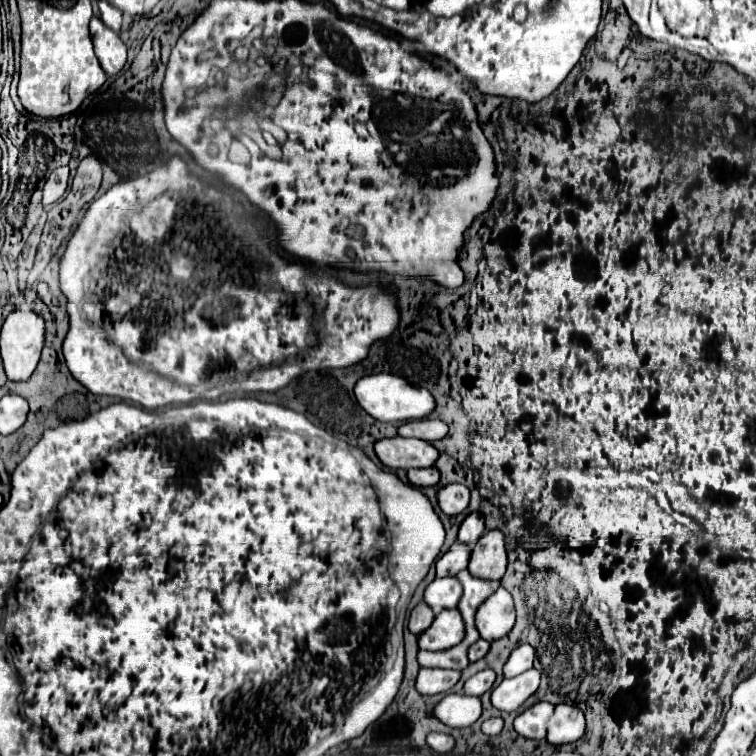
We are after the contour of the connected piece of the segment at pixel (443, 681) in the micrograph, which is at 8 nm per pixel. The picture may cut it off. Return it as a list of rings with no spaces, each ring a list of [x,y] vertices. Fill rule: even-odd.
[[[420,669],[416,679],[416,689],[422,695],[436,695],[450,691],[460,679],[460,671],[448,671],[448,669]]]

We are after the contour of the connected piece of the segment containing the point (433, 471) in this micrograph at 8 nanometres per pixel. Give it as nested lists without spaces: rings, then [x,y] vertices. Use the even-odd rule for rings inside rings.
[[[426,467],[426,469],[408,469],[408,481],[416,487],[428,487],[428,485],[438,485],[440,473],[436,467]]]

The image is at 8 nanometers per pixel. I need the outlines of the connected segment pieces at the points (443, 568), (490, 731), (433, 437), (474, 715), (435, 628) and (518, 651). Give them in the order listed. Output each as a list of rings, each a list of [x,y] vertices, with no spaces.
[[[454,543],[448,553],[444,553],[436,561],[436,577],[456,577],[460,571],[466,569],[470,561],[470,547],[462,543]]]
[[[490,717],[490,719],[486,719],[482,723],[482,733],[486,733],[486,735],[498,735],[502,731],[502,727],[504,727],[502,717]]]
[[[420,419],[420,421],[408,421],[404,423],[398,433],[402,437],[418,437],[418,439],[424,439],[428,443],[432,441],[440,441],[446,437],[448,433],[448,425],[438,421],[438,419]]]
[[[450,693],[436,705],[434,715],[448,727],[470,727],[480,719],[482,703],[478,697]]]
[[[444,609],[436,615],[434,623],[418,637],[424,651],[444,651],[464,639],[464,621],[458,609]]]
[[[524,643],[520,647],[516,647],[508,659],[508,663],[504,665],[504,677],[516,677],[528,669],[532,669],[536,651],[532,649],[532,645]]]

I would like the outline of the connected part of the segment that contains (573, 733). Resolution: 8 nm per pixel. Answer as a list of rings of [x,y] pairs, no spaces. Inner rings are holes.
[[[556,705],[554,715],[548,723],[548,735],[546,741],[552,745],[568,745],[584,737],[586,721],[584,713],[578,707],[572,705]]]

